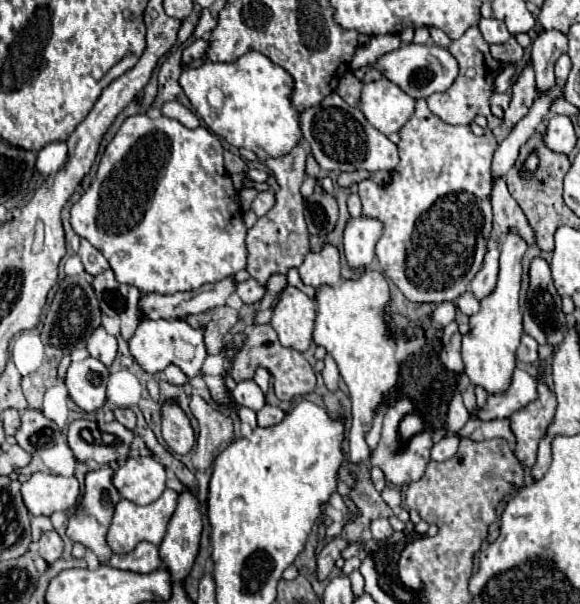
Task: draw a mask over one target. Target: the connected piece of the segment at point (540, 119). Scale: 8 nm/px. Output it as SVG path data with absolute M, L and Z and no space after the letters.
M555 86L547 96L541 96L533 102L529 114L525 118L521 118L521 122L515 124L515 128L507 134L507 138L499 144L495 156L493 156L493 166L491 166L491 174L493 178L497 176L505 176L513 164L517 162L519 150L521 146L531 138L531 134L547 120L547 112L549 112L549 104L553 98L561 96L561 86Z

